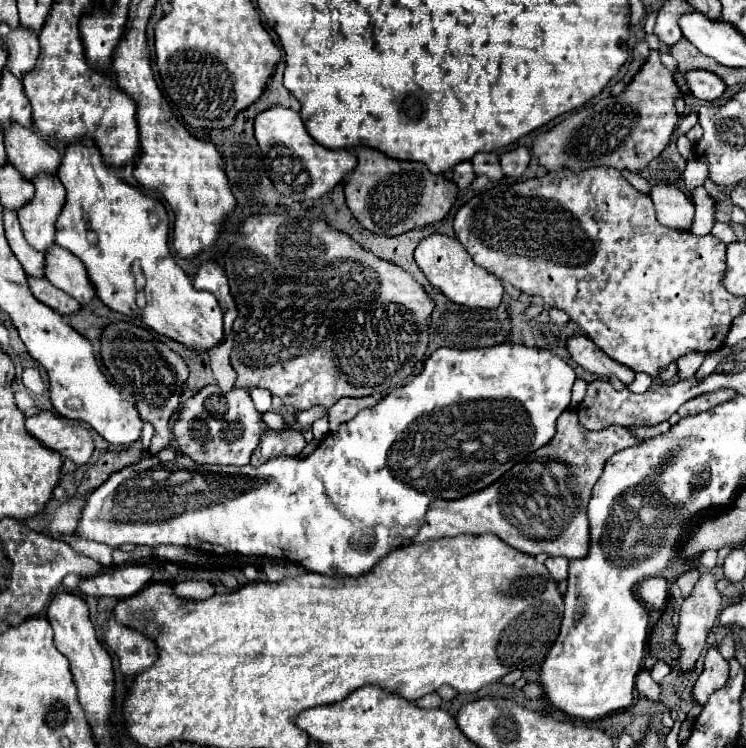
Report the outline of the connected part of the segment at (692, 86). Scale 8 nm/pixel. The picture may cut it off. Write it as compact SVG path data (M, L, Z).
M689 70L685 72L685 80L691 94L701 100L717 100L725 92L723 80L707 70Z

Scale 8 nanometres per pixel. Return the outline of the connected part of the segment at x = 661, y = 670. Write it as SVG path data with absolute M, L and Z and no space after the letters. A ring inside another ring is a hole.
M657 662L657 664L653 666L653 670L651 670L651 676L653 676L653 680L655 680L657 684L661 684L669 674L671 674L671 666L665 664L665 662Z

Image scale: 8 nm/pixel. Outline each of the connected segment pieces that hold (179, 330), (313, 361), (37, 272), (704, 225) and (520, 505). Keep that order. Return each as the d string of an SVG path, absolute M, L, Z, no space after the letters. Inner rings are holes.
M85 138L81 142L69 144L67 152L63 156L63 164L59 168L59 180L63 182L67 190L67 202L57 218L57 234L55 234L55 244L69 250L75 254L89 272L89 280L93 282L97 296L107 304L111 310L127 314L127 316L141 316L141 320L153 328L155 332L169 336L185 346L191 346L195 350L209 350L215 344L223 340L223 312L217 304L217 298L211 292L201 292L195 290L187 274L175 264L171 250L169 250L169 218L163 208L163 204L151 196L141 194L137 188L125 184L117 174L103 162L101 152L93 144L93 140ZM147 212L157 212L161 222L157 228L151 228L147 222ZM133 260L139 260L143 276L145 276L145 286L143 286L143 296L145 304L137 304L137 294L139 290L135 288L135 278L131 274L131 264Z
M259 214L259 216L247 218L243 222L239 234L241 236L239 236L237 244L233 244L233 248L229 248L229 252L225 254L225 264L223 264L225 274L229 278L231 296L237 304L237 312L239 312L239 316L233 324L233 350L231 350L231 366L237 372L235 386L265 388L273 396L279 396L285 406L291 406L295 412L299 412L299 410L309 410L315 404L323 404L323 406L331 408L343 396L383 398L389 394L391 388L397 388L397 386L403 386L409 382L415 364L425 358L425 350L429 344L427 322L433 312L433 300L427 296L427 292L421 288L421 284L411 274L407 274L399 266L385 262L385 260L377 258L375 254L363 250L347 234L331 230L321 220L311 222L311 220L295 220L289 216L279 216L279 214ZM309 246L319 246L319 250L313 252Z
M5 210L3 222L5 222L7 242L9 242L11 250L13 250L13 254L17 256L17 260L21 262L23 270L27 272L27 276L31 276L31 278L45 278L45 272L43 272L45 254L33 250L33 248L25 242L23 232L21 232L21 226L19 226L19 220L17 220L17 214Z
M697 186L693 192L693 204L695 204L695 220L691 226L693 234L709 234L713 224L715 224L715 210L713 210L713 198L709 198L709 194L705 192L703 186Z
M565 410L557 420L557 434L551 444L545 444L539 452L533 452L531 458L515 464L515 468L495 480L495 484L459 500L433 500L411 542L493 532L515 550L531 556L545 552L547 556L565 556L569 560L583 558L589 550L585 510L591 490L601 476L601 468L617 450L635 444L639 444L639 440L633 438L627 428L611 426L591 432L579 424L575 410Z

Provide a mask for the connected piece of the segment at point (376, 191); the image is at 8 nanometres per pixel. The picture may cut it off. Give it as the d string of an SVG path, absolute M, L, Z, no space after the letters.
M367 146L357 148L357 160L357 168L345 182L345 200L353 216L375 234L397 236L413 228L439 222L447 216L459 192L453 180L447 180L441 174L431 174L421 162L401 162Z

